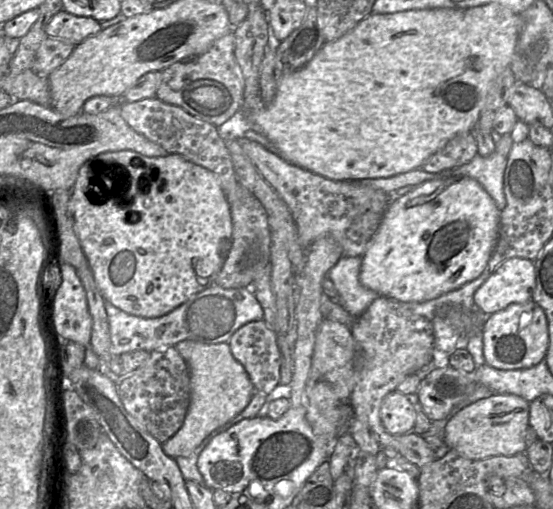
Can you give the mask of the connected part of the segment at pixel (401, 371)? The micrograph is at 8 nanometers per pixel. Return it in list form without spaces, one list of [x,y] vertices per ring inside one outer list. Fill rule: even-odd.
[[[379,296],[355,318],[350,332],[358,346],[360,364],[357,382],[350,395],[350,404],[353,417],[369,426],[381,448],[393,449],[398,455],[422,467],[437,459],[424,436],[413,432],[403,435],[390,434],[383,427],[379,414],[383,398],[394,391],[407,376],[434,367],[433,326],[429,320],[411,311],[411,306],[415,303]]]

